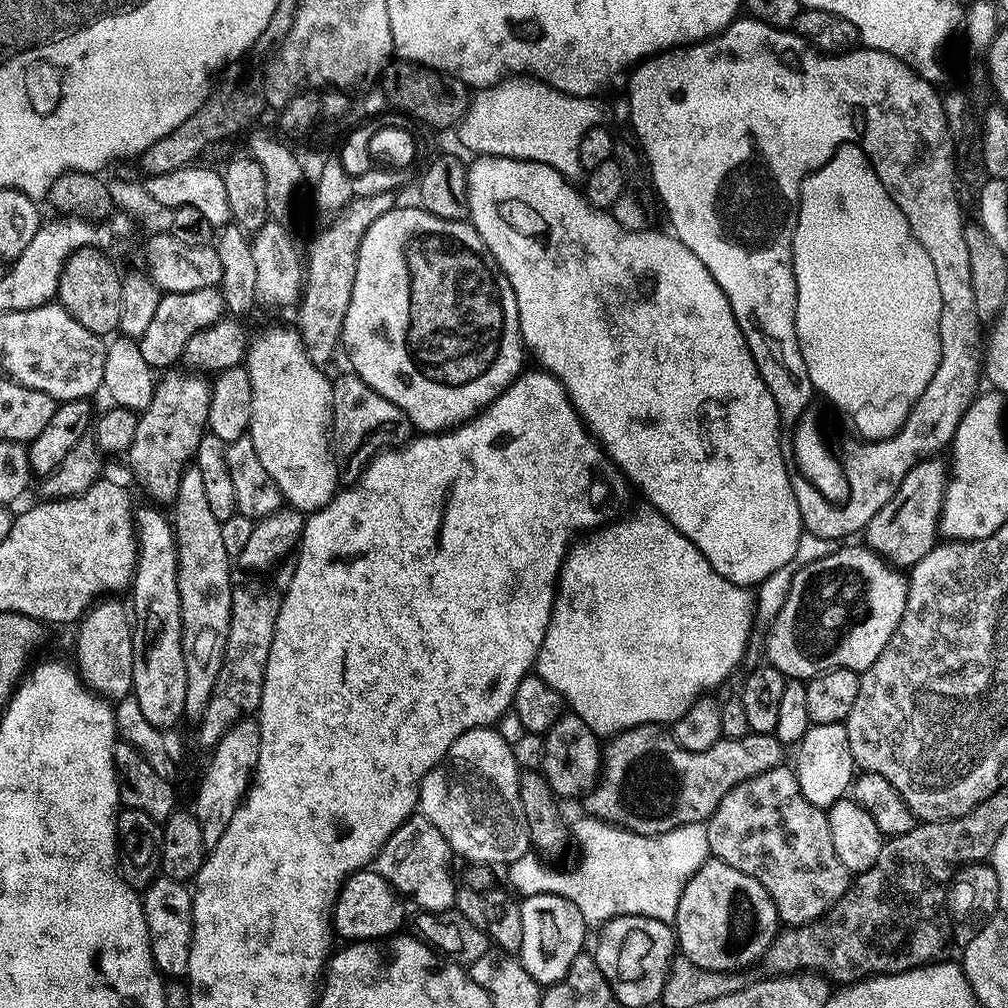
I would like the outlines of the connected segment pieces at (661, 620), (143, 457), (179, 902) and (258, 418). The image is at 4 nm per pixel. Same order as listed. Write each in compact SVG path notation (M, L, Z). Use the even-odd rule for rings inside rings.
M643 506L637 512L632 512L629 516L624 516L620 521L617 519L615 522L609 522L595 530L589 531L587 534L581 535L579 539L575 541L569 547L568 555L564 558L564 565L560 567L560 578L556 585L556 599L552 602L552 617L548 623L548 629L546 630L546 638L542 638L542 646L538 650L536 655L536 663L534 665L534 672L537 676L545 681L550 687L556 691L559 699L564 704L568 703L567 707L571 711L576 713L578 718L582 718L582 722L586 722L586 726L590 726L592 733L597 738L611 738L616 735L617 732L624 732L627 728L633 728L639 724L659 724L661 726L671 726L676 723L677 720L682 718L682 714L686 714L686 710L690 710L690 706L707 690L716 690L724 683L729 674L736 669L739 669L740 662L743 658L744 651L747 648L747 642L750 638L750 634L753 630L753 617L754 617L754 596L747 587L740 587L727 581L726 578L718 574L718 570L714 570L714 566L710 566L710 562L706 562L706 554L702 554L702 550L698 550L698 546L694 546L694 542L690 542L690 538L686 538L681 534L668 519L657 512L655 508L651 506Z
M176 371L159 377L152 401L139 413L138 430L134 430L134 442L126 453L137 482L152 499L149 501L160 506L168 506L175 501L178 482L182 482L185 468L193 463L198 442L204 436L208 422L209 381L196 374L183 376Z
M157 878L143 889L142 903L157 969L168 978L187 977L192 945L192 892L187 883Z
M289 325L272 326L256 338L254 336L245 353L244 367L250 374L251 384L251 422L248 435L262 466L278 484L289 507L305 514L324 508L333 499L340 484L331 452L332 380L326 378L323 373L325 371L310 360L299 332Z

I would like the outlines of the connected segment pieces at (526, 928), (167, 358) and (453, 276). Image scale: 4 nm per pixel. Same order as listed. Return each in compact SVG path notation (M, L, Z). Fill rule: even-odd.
M538 894L523 897L522 910L522 946L518 953L521 966L542 986L557 984L570 970L576 956L581 955L584 944L586 921L578 910L566 898L554 894Z
M219 287L161 295L154 319L150 321L150 326L146 326L146 334L138 338L143 358L153 370L171 369L175 365L172 363L183 357L186 342L190 342L198 330L206 330L212 324L217 324L225 312L223 294Z
M419 206L391 208L389 212L382 214L382 218L378 218L378 222L374 222L374 226L370 226L370 230L366 230L358 252L358 274L354 274L354 294L350 294L350 306L346 310L342 348L343 351L348 351L348 360L352 363L351 371L360 376L362 382L378 390L382 398L394 402L394 406L403 410L413 429L420 434L449 431L465 424L476 413L484 411L515 382L525 367L524 356L526 357L526 349L520 338L516 295L476 229L471 223L462 220L438 218Z

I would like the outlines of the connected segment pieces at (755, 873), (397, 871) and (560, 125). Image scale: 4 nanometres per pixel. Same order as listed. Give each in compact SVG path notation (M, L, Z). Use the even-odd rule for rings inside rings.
M781 766L771 768L762 774L758 774L754 778L750 778L746 782L742 782L738 786L734 786L734 790L730 790L730 794L726 794L726 798L722 798L722 802L718 802L714 814L709 816L706 821L706 827L708 830L709 853L711 853L715 859L734 866L734 870L742 870L742 874L750 874L753 876L766 890L766 894L770 894L781 925L795 926L798 924L808 924L811 920L819 920L829 908L834 907L838 902L838 898L842 898L842 894L846 894L850 883L850 873L846 866L842 866L842 862L838 862L838 854L834 854L834 842L830 838L830 822L828 821L827 811L818 806L814 806L810 802L806 802L802 790L798 786L798 778L796 777L795 771L793 771L791 767Z
M413 814L408 821L382 846L382 850L374 861L375 871L380 873L390 886L400 893L401 897L413 900L417 909L426 912L447 912L456 903L457 881L452 881L452 848L438 834L434 822L426 817ZM409 896L409 897L408 897Z
M516 74L492 85L491 88L479 89L469 99L466 114L458 125L460 144L464 148L469 148L472 154L508 156L512 160L533 160L558 170L563 176L576 178L576 175L581 175L582 172L578 158L582 134L601 123L600 108L596 103L595 99L586 96L571 96L559 92L557 88L552 88L544 81L527 74Z

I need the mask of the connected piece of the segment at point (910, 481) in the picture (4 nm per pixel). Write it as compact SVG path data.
M933 458L918 462L906 478L898 486L898 490L870 518L870 522L864 527L862 533L863 543L871 548L877 556L883 556L889 565L900 570L910 570L938 543L938 525L940 511L944 505L944 491L948 489L949 469L943 459Z

